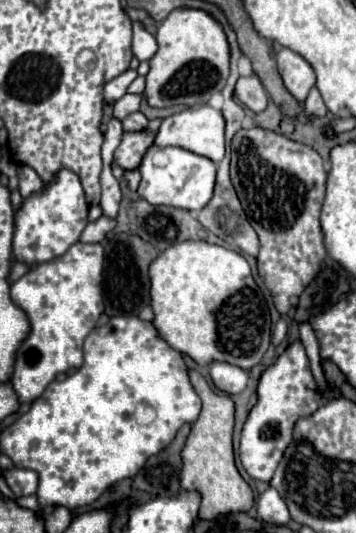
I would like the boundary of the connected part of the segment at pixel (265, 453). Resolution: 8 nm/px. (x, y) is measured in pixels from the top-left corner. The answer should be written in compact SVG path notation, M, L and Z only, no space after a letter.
M294 342L284 350L284 354L276 360L276 364L268 366L258 384L258 404L252 408L240 440L240 462L246 472L262 482L270 482L272 474L282 458L284 448L292 440L294 422L298 418L310 416L330 398L340 398L338 390L328 390L326 396L316 392L316 384L310 372L310 362L304 352L302 342Z

